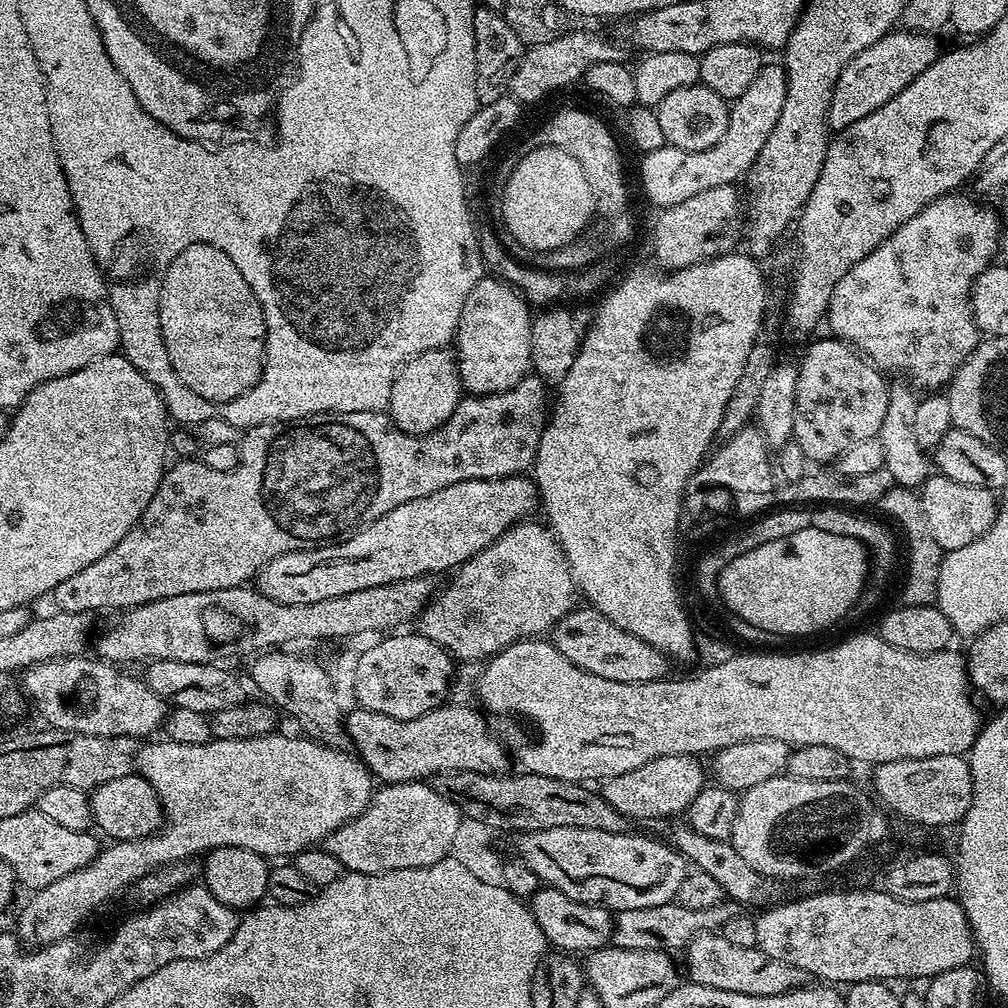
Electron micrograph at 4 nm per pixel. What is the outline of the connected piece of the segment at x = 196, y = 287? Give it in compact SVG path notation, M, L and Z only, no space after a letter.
M208 243L188 246L165 268L159 279L159 328L167 357L179 380L194 394L216 403L248 392L260 379L264 363L265 318L253 288L225 253Z

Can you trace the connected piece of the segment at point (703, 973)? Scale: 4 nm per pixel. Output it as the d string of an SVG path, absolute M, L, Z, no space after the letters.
M719 931L703 932L701 936L695 936L687 944L683 955L683 967L691 983L710 986L714 990L730 990L730 994L750 994L766 998L774 994L786 994L793 988L805 987L810 980L806 970L790 966L790 962L778 962L778 958L770 958L770 954L758 947L733 946L731 942L726 942Z

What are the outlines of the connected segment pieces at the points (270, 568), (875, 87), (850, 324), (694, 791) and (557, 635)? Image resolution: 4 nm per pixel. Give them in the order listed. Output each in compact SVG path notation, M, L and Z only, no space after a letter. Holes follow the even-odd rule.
M524 474L507 476L497 480L463 480L462 482L454 482L454 486L446 486L442 490L434 490L434 494L429 496L414 498L414 502L402 502L402 506L390 510L390 514L370 522L365 528L361 528L353 536L341 540L338 544L330 544L327 548L312 548L308 552L291 552L290 554L282 554L278 558L274 558L274 562L270 562L260 571L258 590L266 598L270 598L279 604L309 604L310 602L322 602L326 598L338 598L342 594L354 594L354 590L366 590L370 586L386 586L399 580L409 580L415 576L428 576L433 574L432 572L446 571L445 573L447 573L449 570L459 568L461 564L466 563L474 554L486 550L486 546L490 546L499 536L506 534L506 530L510 530L515 524L529 519L533 515L532 511L535 508L537 511L538 493L536 491L536 481Z
M893 30L874 42L874 46L862 50L862 54L855 56L846 70L838 74L828 107L829 129L839 130L858 122L858 118L866 118L866 114L878 110L890 102L890 98L906 90L906 86L942 54L942 47L936 39L935 35L926 32Z
M960 195L939 196L934 202L930 202L922 210L918 210L918 214L914 214L914 218L910 218L910 222L898 226L898 230L894 230L894 234L890 234L890 238L886 238L886 242L882 242L873 252L866 254L866 258L862 258L862 262L858 262L844 275L842 282L838 282L838 286L834 286L834 294L828 303L826 325L828 324L829 330L832 331L829 333L835 339L842 340L845 344L851 344L857 352L871 360L881 372L889 377L907 378L920 390L924 387L928 387L928 390L940 390L951 384L953 376L964 365L964 359L976 349L978 329L972 313L972 287L976 285L977 278L987 268L993 267L1000 251L1002 225L1000 225L999 218L1001 219L1001 217L998 215L997 209L995 207L987 208L984 205L987 203L977 202L971 195L968 195L969 197Z
M663 756L654 758L630 774L618 774L603 785L602 795L606 802L627 816L629 821L648 820L651 816L679 817L687 813L688 807L698 798L706 786L706 768L694 756ZM705 776L705 780L704 780Z
M591 606L577 607L562 617L551 630L550 642L565 658L574 662L574 666L590 674L598 674L598 678L610 678L610 682L641 684L662 680L669 675L669 657L634 634L622 630Z

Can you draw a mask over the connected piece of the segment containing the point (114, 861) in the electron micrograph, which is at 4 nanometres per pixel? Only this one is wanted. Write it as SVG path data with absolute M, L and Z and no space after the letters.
M269 734L259 736L258 738L246 738L245 740L218 740L213 738L209 744L202 746L182 746L182 742L174 742L167 738L160 738L157 744L148 744L139 749L136 754L135 771L139 775L146 778L146 782L150 782L152 789L156 791L156 797L160 799L160 807L162 809L162 823L157 832L150 836L143 836L141 840L118 840L109 843L94 859L86 866L82 866L82 870L74 870L74 874L66 874L66 878L58 878L58 882L50 882L50 886L42 886L35 889L31 893L32 896L24 904L24 909L20 912L20 917L16 920L14 931L21 941L28 946L43 946L53 944L59 940L67 940L75 937L76 932L111 896L122 891L123 888L134 886L141 877L158 868L164 868L168 864L178 864L181 862L191 861L191 856L199 857L201 854L207 854L214 848L222 846L238 846L246 850L254 850L259 856L265 858L273 858L272 856L280 856L276 858L291 858L297 856L300 852L305 852L307 848L319 845L332 833L338 830L338 826L342 826L346 822L350 822L354 818L358 818L358 814L362 814L362 810L366 810L366 806L372 800L374 795L374 777L368 771L368 767L364 765L363 760L357 758L351 751L337 750L328 748L325 744L318 740L309 740L296 736L276 736L277 734Z

